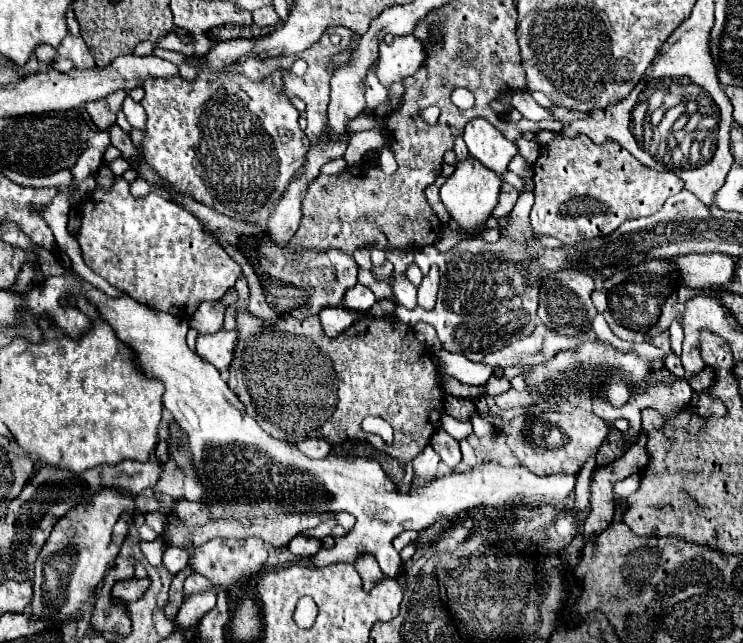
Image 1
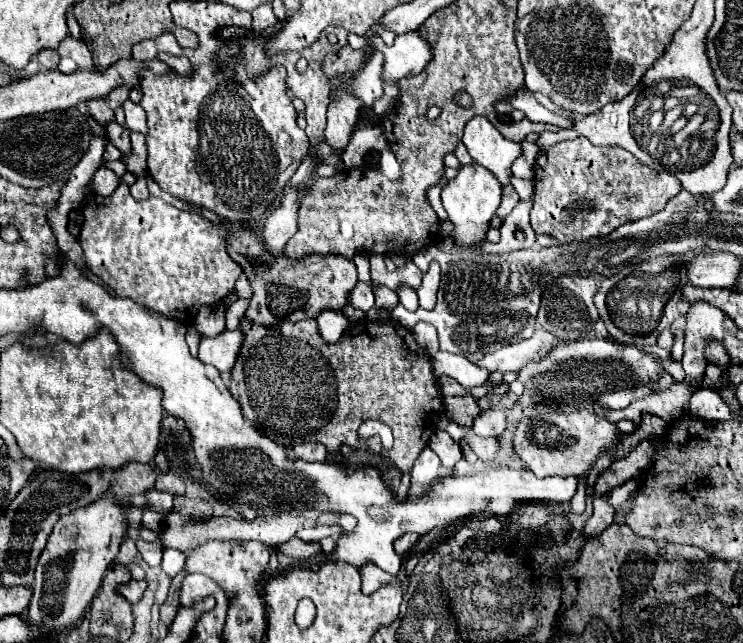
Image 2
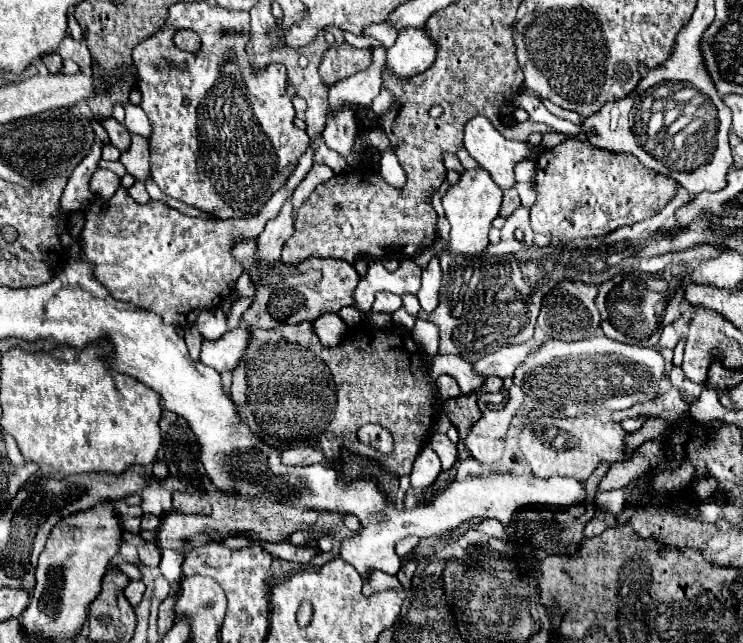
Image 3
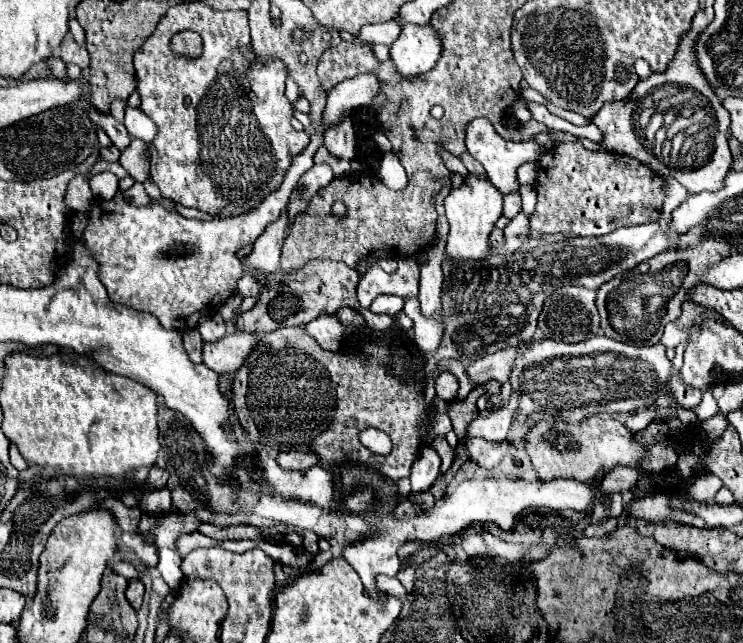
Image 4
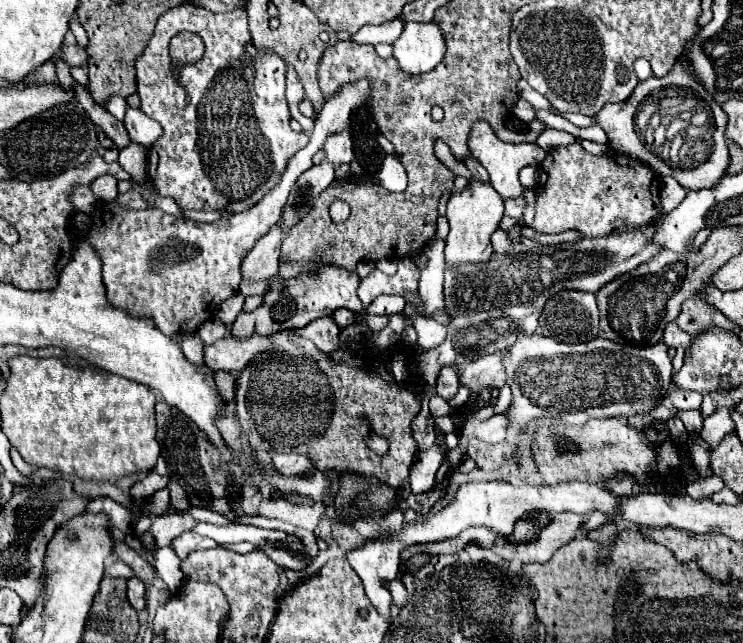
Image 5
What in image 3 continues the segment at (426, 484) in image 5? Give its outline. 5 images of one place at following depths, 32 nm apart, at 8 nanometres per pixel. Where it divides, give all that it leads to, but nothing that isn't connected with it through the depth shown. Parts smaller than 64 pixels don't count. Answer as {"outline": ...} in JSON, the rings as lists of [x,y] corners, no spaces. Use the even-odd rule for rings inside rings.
{"outline":[[[424,448],[416,458],[410,473],[410,483],[414,488],[428,488],[440,474],[440,458],[430,448]]]}

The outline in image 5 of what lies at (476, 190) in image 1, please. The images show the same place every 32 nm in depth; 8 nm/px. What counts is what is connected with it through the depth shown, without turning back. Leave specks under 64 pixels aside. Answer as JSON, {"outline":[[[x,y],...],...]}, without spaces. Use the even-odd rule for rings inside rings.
{"outline":[[[470,178],[468,188],[464,188],[462,192],[454,190],[446,204],[446,218],[450,222],[450,234],[446,238],[446,262],[448,264],[488,262],[494,252],[490,244],[490,236],[498,228],[502,216],[504,216],[502,196],[494,192],[492,184]]]}

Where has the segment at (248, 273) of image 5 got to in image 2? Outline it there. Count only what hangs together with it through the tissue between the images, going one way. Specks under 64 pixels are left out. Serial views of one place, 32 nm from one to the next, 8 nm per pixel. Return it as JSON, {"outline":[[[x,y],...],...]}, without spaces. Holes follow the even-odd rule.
{"outline":[[[298,184],[296,188],[288,188],[288,192],[284,192],[284,200],[280,200],[280,206],[266,218],[262,240],[264,240],[264,246],[274,254],[280,254],[284,250],[284,244],[290,240],[290,236],[294,236],[298,228],[300,188],[302,184]]]}

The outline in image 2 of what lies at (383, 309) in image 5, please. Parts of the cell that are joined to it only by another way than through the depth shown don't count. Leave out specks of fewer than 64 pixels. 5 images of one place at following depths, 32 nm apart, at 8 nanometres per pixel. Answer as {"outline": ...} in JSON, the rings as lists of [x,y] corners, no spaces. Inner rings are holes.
{"outline":[[[380,286],[378,290],[376,290],[376,306],[384,306],[386,310],[394,310],[396,306],[398,306],[398,296],[396,296],[396,292],[392,292],[390,288],[384,288],[384,286]]]}

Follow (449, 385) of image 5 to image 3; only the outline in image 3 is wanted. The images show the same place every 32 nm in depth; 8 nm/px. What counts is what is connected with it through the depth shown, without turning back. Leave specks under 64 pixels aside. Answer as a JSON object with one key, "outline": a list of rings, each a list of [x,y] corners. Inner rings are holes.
{"outline":[[[447,374],[441,375],[436,380],[435,385],[438,394],[440,394],[440,398],[452,396],[454,392],[456,392],[456,396],[460,396],[460,394],[462,394],[462,392],[460,392],[460,386],[458,386],[458,382],[456,382],[452,376],[448,376]]]}

